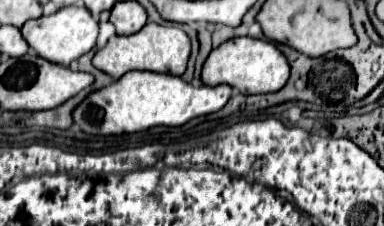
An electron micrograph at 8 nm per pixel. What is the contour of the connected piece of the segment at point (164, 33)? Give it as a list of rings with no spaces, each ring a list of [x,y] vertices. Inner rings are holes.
[[[146,23],[138,33],[134,35],[114,35],[108,39],[106,47],[100,49],[92,63],[96,69],[112,75],[114,79],[120,79],[124,73],[132,69],[140,71],[156,71],[156,73],[172,73],[172,75],[184,75],[188,59],[190,59],[190,37],[178,29],[178,27],[166,27],[158,23]]]

